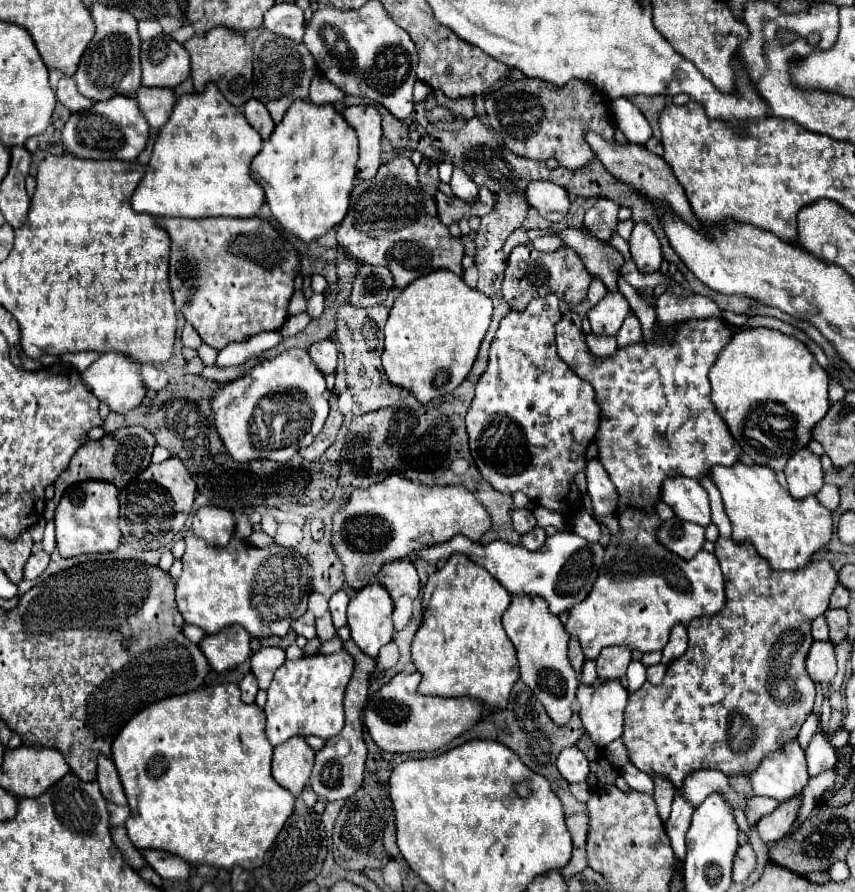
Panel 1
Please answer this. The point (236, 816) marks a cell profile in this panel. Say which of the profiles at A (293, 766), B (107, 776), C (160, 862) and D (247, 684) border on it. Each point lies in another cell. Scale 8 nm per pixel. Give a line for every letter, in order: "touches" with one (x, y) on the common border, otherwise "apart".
A: touches (275, 779)
B: touches (120, 780)
C: touches (169, 853)
D: touches (241, 696)

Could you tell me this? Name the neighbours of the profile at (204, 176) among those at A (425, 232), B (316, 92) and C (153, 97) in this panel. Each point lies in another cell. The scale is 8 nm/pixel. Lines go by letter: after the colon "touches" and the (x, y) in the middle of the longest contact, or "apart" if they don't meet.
A: apart
B: apart
C: touches (169, 115)

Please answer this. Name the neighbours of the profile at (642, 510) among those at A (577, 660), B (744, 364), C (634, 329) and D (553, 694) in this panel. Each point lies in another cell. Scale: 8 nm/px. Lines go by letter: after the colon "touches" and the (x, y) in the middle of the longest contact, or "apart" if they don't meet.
A: touches (579, 645)
B: touches (713, 403)
C: touches (630, 345)
D: touches (567, 632)

